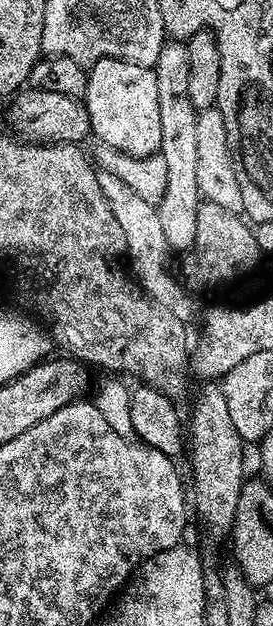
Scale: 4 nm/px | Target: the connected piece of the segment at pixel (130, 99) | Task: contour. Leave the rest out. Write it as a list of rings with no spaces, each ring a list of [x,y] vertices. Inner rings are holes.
[[[103,58],[88,70],[88,93],[86,105],[89,112],[91,133],[100,137],[103,145],[111,150],[129,154],[132,158],[147,158],[157,153],[162,140],[162,120],[158,117],[158,80],[156,71],[150,66],[139,66],[124,62],[120,58]]]

